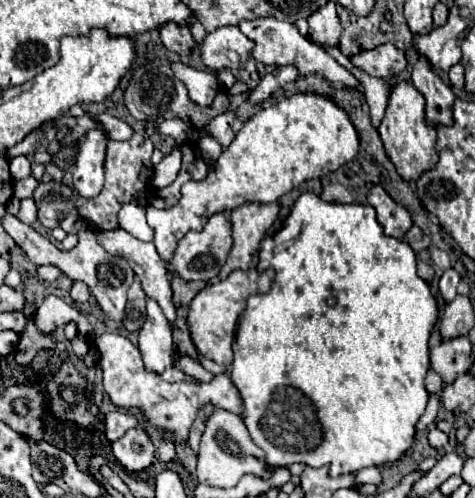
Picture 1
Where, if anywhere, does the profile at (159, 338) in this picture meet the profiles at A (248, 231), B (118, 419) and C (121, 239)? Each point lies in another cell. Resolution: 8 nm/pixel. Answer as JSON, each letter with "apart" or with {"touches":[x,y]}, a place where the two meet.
{"A":"apart","B":"apart","C":{"touches":[161,308]}}

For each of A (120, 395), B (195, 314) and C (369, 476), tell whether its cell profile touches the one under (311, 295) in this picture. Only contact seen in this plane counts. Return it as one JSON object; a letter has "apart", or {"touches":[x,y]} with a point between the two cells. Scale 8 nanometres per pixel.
{"A":{"touches":[239,393]},"B":{"touches":[236,331]},"C":{"touches":[366,467]}}

